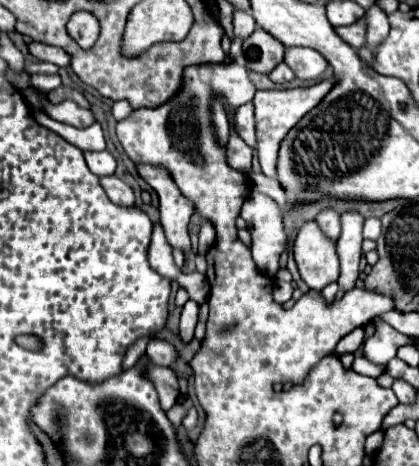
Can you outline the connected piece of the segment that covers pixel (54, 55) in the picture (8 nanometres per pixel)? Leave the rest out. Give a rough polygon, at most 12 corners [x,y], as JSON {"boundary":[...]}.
{"boundary":[[30,42],[32,56],[60,68],[70,66],[70,56],[62,48]]}

